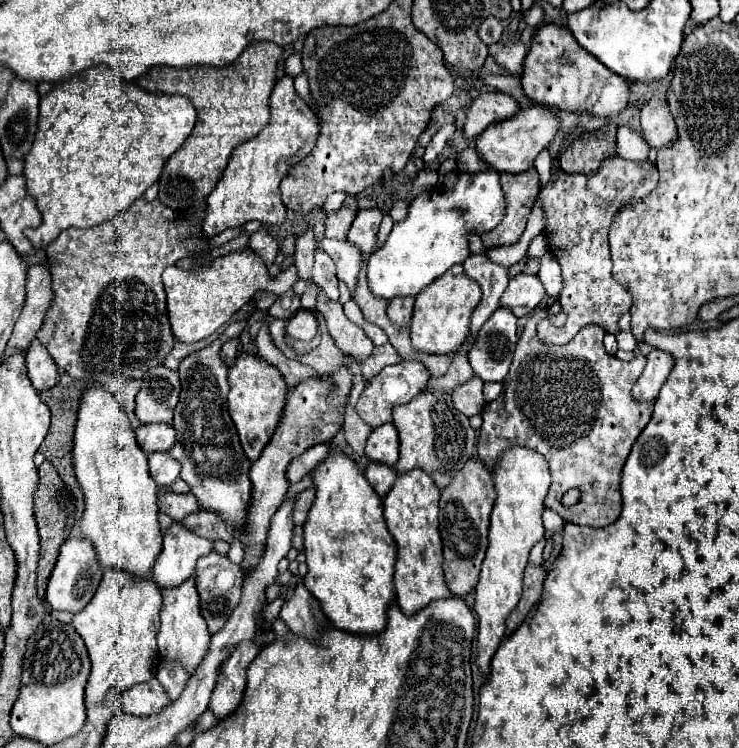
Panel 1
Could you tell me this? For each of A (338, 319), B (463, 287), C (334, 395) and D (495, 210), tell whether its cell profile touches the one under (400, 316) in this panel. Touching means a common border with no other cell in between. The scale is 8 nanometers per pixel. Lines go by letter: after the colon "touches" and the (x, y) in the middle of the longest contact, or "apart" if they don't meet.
A: apart
B: touches (412, 312)
C: apart
D: touches (401, 296)

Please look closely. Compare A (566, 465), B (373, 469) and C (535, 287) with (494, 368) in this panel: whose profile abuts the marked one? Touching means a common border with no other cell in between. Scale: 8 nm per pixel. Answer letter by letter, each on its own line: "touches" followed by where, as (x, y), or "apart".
A: touches (512, 358)
B: apart
C: touches (510, 310)

